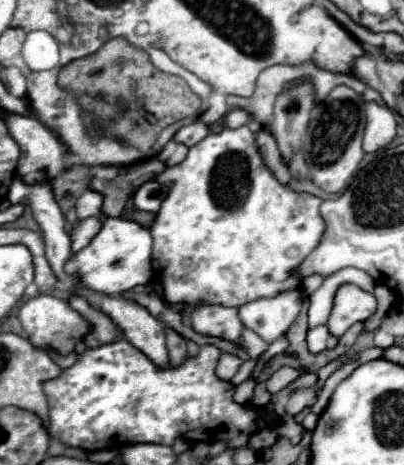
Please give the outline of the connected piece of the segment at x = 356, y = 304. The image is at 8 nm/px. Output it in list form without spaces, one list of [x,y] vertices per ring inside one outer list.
[[[341,284],[333,298],[333,310],[327,320],[329,334],[341,338],[355,322],[365,322],[375,312],[375,296],[355,284]]]

